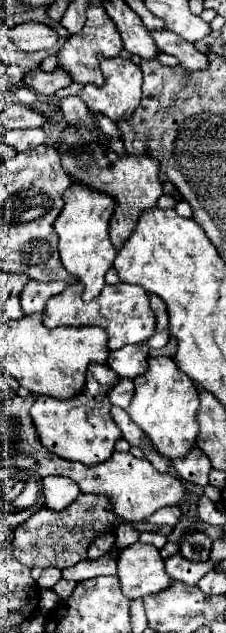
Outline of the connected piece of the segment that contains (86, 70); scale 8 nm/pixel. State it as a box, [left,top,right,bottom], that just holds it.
[58,16,124,88]

